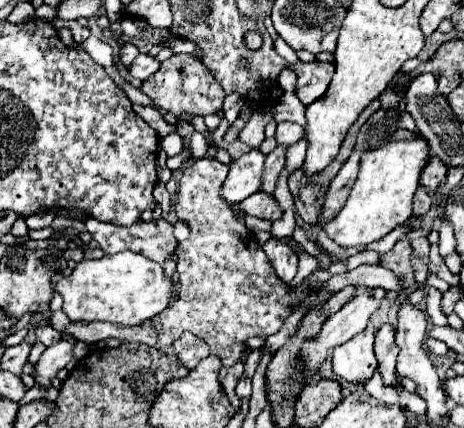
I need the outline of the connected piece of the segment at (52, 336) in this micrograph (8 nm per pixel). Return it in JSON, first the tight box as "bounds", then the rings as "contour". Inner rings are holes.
{"bounds":[36,324,62,346],"contour":[[[46,324],[46,326],[36,326],[36,336],[38,336],[38,340],[40,340],[44,346],[52,346],[52,344],[56,344],[56,342],[62,340],[62,334],[60,334],[58,330],[54,330],[50,324]]]}

